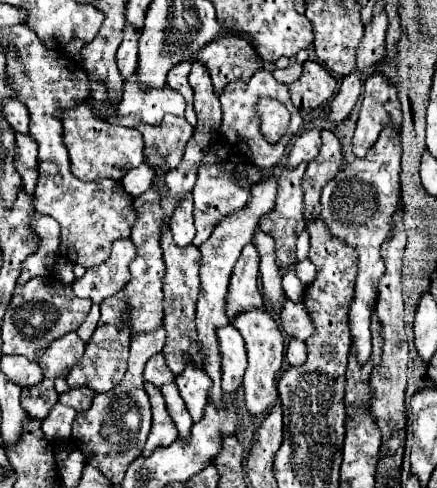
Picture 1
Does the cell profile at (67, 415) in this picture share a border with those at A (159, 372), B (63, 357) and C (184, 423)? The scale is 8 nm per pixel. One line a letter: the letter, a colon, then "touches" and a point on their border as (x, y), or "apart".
A: apart
B: apart
C: apart

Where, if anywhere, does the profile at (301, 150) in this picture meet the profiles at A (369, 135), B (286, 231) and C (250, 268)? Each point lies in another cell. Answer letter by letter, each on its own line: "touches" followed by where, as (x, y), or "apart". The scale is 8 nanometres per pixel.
A: apart
B: touches (294, 167)
C: apart

